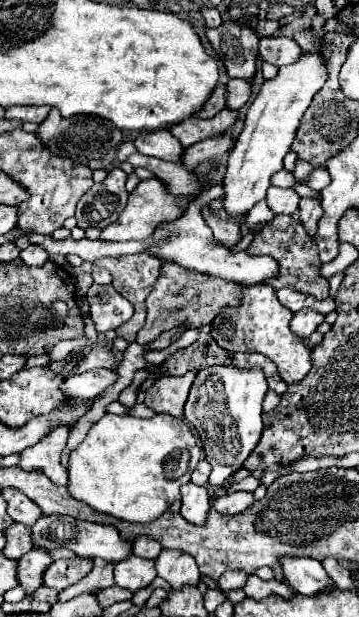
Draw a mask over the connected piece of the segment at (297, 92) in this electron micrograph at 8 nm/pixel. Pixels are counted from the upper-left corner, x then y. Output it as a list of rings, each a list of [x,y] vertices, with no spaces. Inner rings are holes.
[[[322,40],[316,52],[302,54],[298,64],[282,66],[278,76],[266,80],[260,94],[252,102],[242,132],[236,138],[234,150],[228,156],[226,174],[224,174],[224,208],[230,216],[246,214],[254,208],[256,202],[266,198],[272,174],[282,170],[282,158],[290,152],[290,144],[298,130],[300,118],[310,106],[314,94],[324,86],[328,78],[326,62],[322,56]]]

